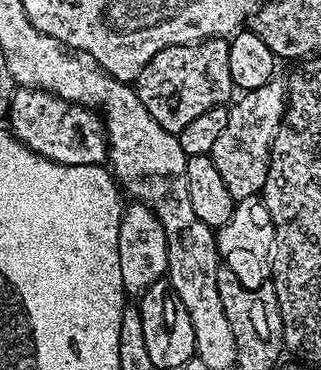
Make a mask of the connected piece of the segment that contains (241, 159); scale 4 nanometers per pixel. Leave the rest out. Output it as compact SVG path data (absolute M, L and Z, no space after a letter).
M273 80L261 88L246 91L240 98L243 99L228 109L229 124L225 124L210 152L213 164L217 164L217 172L221 172L225 188L229 188L229 196L236 200L256 197L263 189L265 176L269 172L271 145L279 125L283 123L283 111L287 108L287 88L282 81Z

